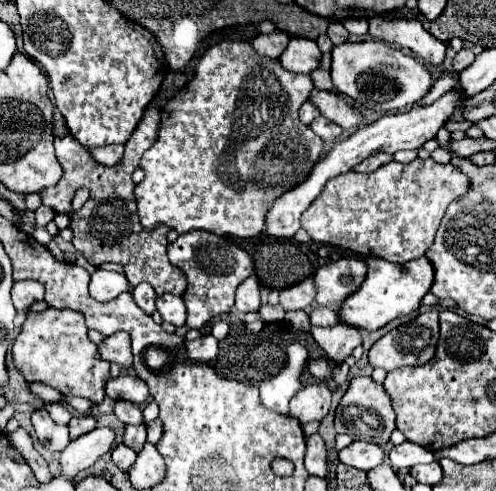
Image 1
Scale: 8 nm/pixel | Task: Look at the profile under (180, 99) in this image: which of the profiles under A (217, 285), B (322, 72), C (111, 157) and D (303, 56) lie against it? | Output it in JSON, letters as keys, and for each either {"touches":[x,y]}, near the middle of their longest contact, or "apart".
{"A":{"touches":[204,230]},"B":{"touches":[312,80]},"C":"apart","D":{"touches":[291,70]}}

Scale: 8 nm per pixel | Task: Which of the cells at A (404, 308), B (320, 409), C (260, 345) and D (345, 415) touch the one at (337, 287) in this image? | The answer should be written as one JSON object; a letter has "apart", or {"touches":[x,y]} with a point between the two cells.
{"A":{"touches":[361,283]},"B":"apart","C":"apart","D":"apart"}

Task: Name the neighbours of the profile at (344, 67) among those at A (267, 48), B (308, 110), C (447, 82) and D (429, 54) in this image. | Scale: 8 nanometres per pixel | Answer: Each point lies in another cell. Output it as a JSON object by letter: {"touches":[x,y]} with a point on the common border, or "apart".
{"A":"apart","B":"apart","C":{"touches":[426,92]},"D":{"touches":[385,43]}}

